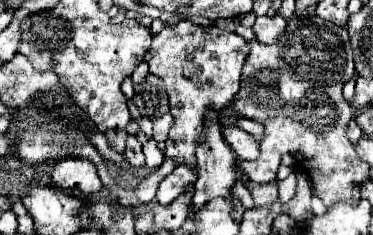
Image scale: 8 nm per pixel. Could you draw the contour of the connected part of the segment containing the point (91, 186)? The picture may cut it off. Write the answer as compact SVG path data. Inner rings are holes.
M64 158L56 164L52 172L52 180L56 188L66 192L84 192L96 194L102 190L102 180L98 176L96 166L86 158Z

